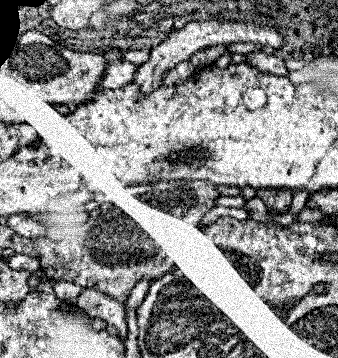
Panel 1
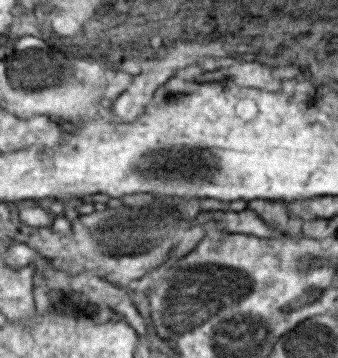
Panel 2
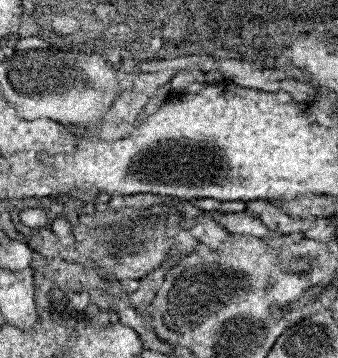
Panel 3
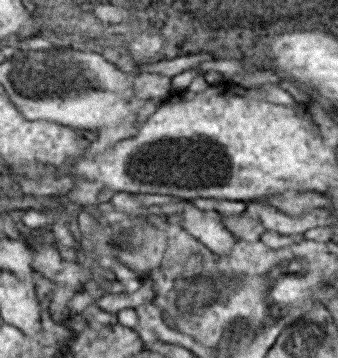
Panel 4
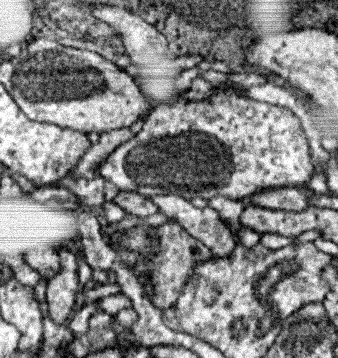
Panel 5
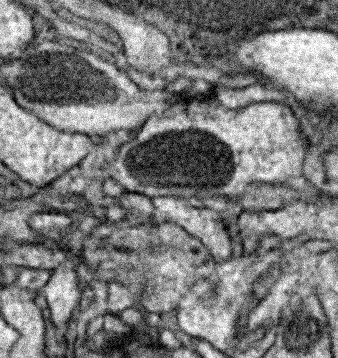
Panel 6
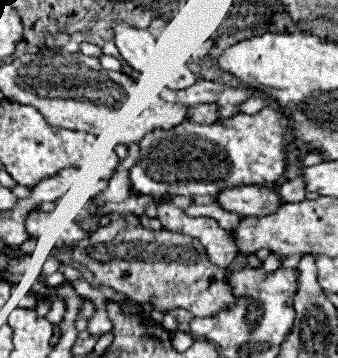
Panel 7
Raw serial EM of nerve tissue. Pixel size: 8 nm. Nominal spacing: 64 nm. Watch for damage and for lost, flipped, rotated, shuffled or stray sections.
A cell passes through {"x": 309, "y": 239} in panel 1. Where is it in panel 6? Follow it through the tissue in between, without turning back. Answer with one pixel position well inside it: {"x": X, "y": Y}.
{"x": 239, "y": 310}

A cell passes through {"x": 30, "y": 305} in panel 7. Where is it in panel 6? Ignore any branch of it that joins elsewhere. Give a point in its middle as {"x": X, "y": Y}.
{"x": 31, "y": 280}

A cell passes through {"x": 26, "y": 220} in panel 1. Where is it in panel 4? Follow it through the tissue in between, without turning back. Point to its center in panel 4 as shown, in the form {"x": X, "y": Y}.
{"x": 35, "y": 220}

